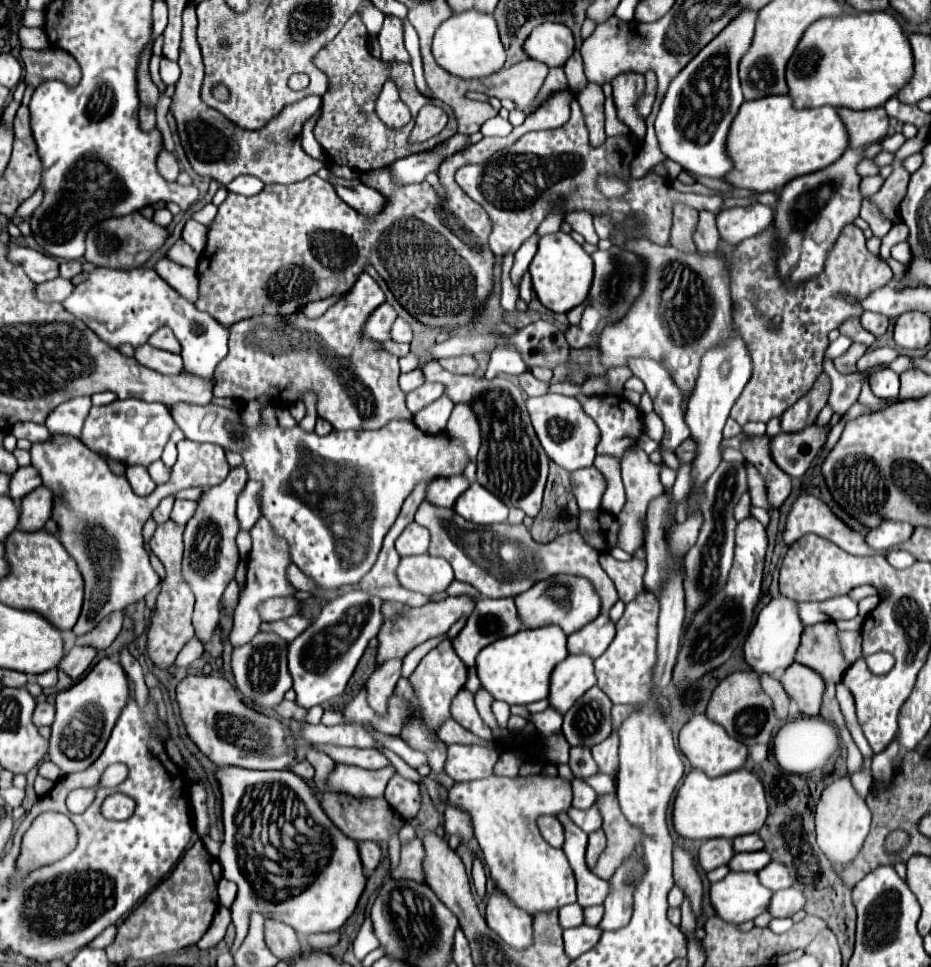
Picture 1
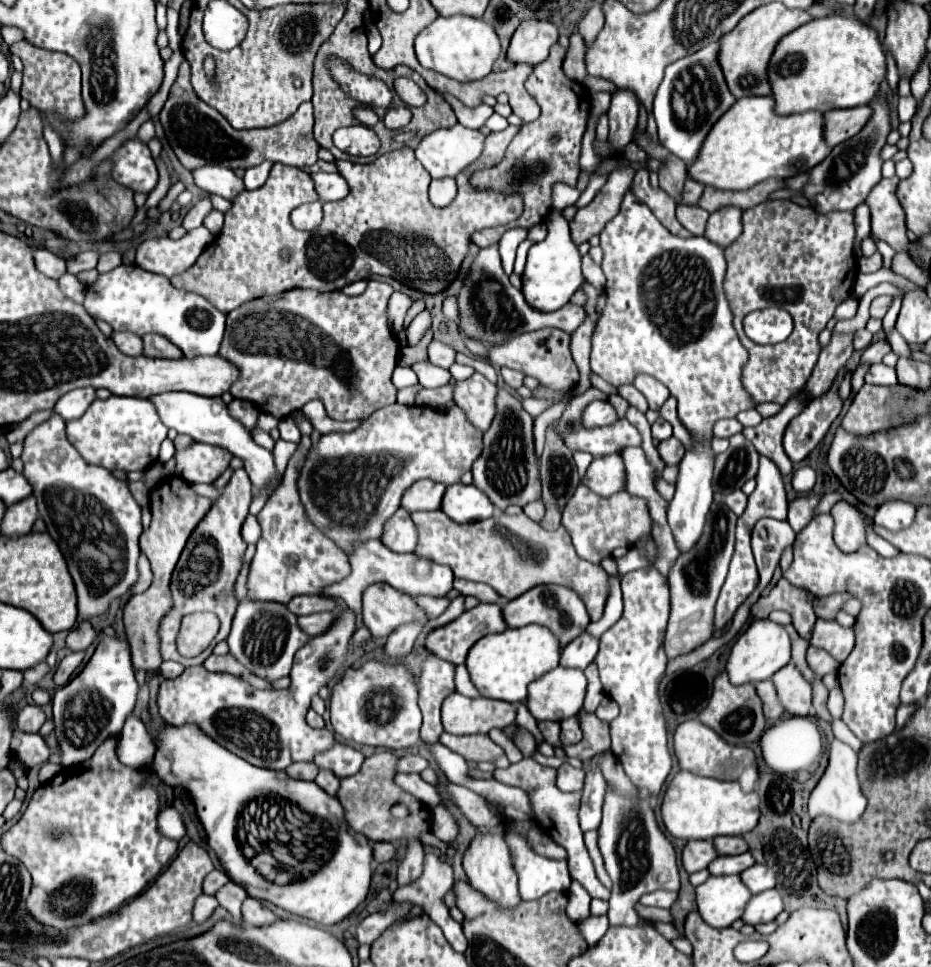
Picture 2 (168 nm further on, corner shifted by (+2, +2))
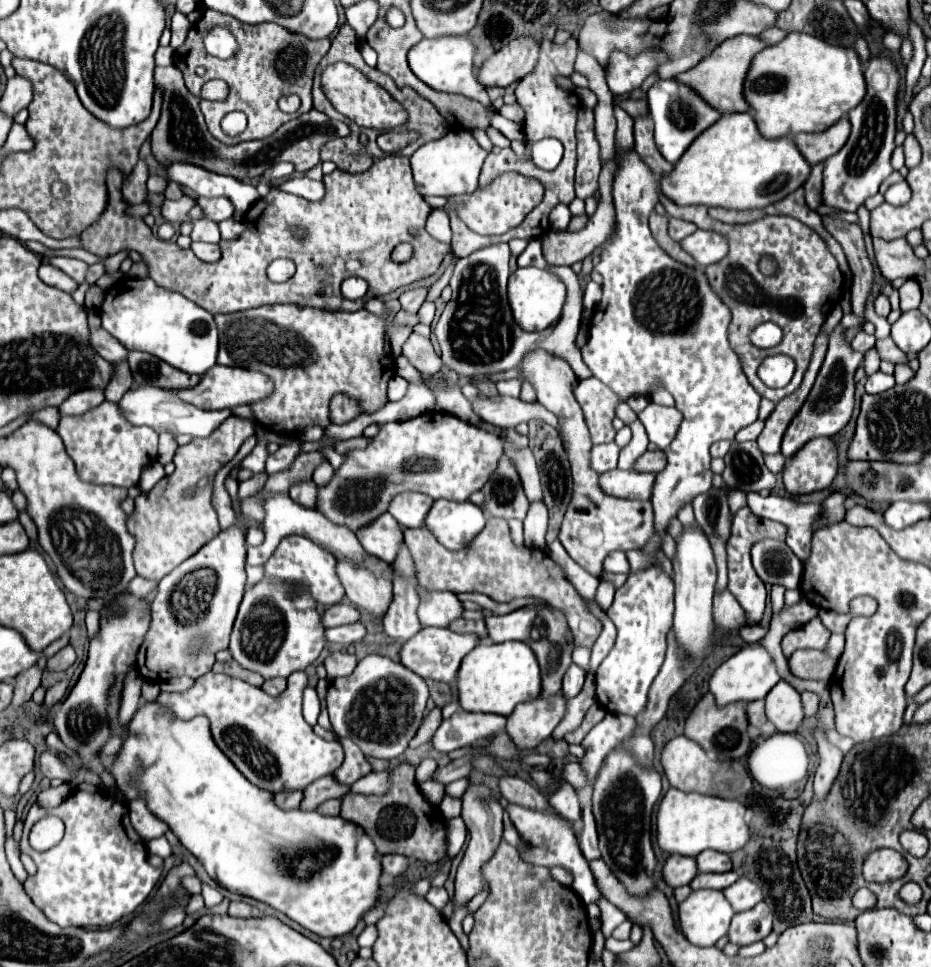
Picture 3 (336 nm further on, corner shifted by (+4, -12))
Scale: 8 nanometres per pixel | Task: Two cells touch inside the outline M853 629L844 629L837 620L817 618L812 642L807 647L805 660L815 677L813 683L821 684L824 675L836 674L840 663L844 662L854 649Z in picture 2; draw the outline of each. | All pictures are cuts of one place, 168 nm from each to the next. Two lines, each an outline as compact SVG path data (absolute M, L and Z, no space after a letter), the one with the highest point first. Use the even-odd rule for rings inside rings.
M817 618L811 644L828 651L838 663L842 663L849 657L850 651L854 649L853 629L844 629L835 619Z
M809 644L805 654L805 660L812 669L815 677L813 683L816 685L821 684L821 680L824 675L836 674L840 663L831 656L828 651L823 650L823 648L817 648L813 644Z

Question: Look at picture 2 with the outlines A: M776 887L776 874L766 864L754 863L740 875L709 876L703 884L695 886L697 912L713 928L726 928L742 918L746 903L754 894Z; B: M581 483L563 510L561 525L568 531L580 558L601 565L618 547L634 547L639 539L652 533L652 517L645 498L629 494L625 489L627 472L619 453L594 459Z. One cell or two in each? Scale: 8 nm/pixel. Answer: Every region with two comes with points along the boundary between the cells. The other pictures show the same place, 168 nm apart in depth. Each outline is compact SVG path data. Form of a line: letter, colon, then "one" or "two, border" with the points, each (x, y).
A: two, border (739, 875), (738, 877), (741, 882), (753, 894)
B: two, border (581, 483), (587, 485), (596, 493), (605, 496), (624, 489)

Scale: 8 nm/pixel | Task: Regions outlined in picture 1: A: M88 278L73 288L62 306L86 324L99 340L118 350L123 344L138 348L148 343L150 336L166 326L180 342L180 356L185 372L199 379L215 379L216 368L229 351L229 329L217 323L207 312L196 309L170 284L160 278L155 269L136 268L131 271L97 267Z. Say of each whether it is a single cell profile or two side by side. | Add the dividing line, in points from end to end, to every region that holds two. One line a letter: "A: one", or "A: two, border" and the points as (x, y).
A: one

